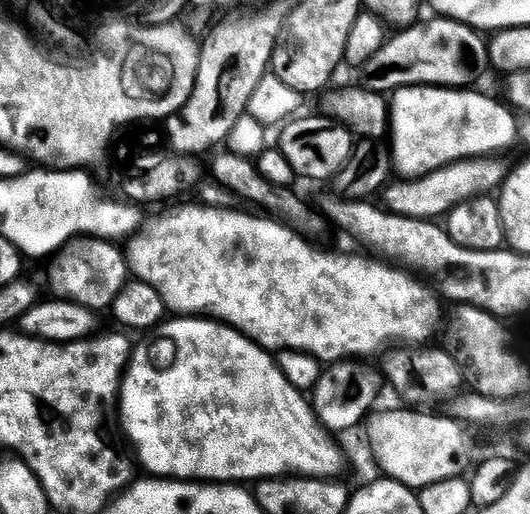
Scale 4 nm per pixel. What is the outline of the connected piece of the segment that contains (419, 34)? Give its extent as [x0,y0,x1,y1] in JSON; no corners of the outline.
[361,17,491,94]

